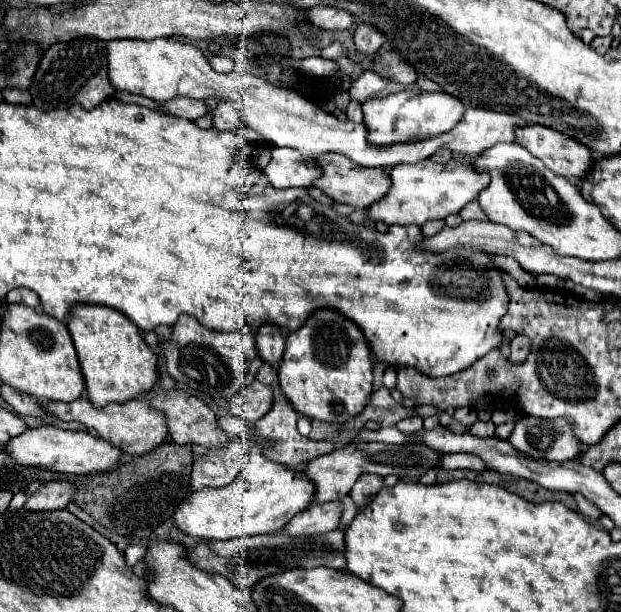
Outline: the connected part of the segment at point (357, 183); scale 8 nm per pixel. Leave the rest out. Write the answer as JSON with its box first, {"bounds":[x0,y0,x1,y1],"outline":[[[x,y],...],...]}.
{"bounds":[314,154,390,210],"outline":[[[324,154],[318,158],[318,164],[322,166],[322,176],[314,182],[314,186],[326,192],[334,202],[366,210],[370,204],[382,200],[390,190],[390,176],[384,168],[366,168],[342,154]]]}

